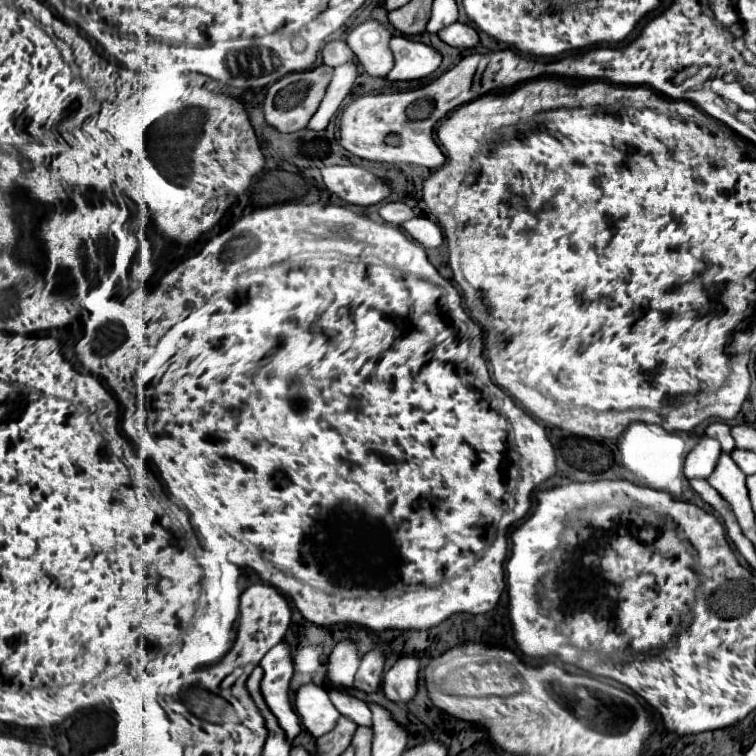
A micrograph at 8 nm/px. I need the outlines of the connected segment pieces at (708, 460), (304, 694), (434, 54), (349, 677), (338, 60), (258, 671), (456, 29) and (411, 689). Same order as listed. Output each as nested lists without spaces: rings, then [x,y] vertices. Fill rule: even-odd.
[[[701,436],[699,444],[689,452],[687,460],[685,460],[685,476],[691,478],[709,478],[709,474],[713,472],[717,458],[721,454],[721,446],[717,444],[717,440]]]
[[[303,684],[295,694],[295,708],[301,716],[303,728],[313,736],[323,736],[331,732],[341,714],[333,708],[327,688],[319,684]]]
[[[393,36],[391,50],[395,54],[395,66],[385,76],[387,80],[419,80],[433,74],[441,66],[441,52],[429,44],[409,40],[405,36]]]
[[[351,638],[341,640],[333,652],[329,654],[327,660],[327,678],[333,686],[339,688],[351,688],[353,686],[353,676],[359,668],[361,656],[357,650],[357,644]]]
[[[333,40],[325,44],[321,56],[323,56],[323,64],[327,66],[341,66],[353,60],[353,52],[349,52],[349,44],[345,44],[343,40]]]
[[[257,666],[257,668],[251,672],[249,680],[247,680],[247,688],[249,688],[253,700],[257,702],[257,706],[265,706],[265,708],[269,710],[269,706],[265,704],[265,698],[261,696],[261,676],[263,676],[263,668]]]
[[[453,22],[443,30],[439,30],[439,38],[455,48],[473,48],[479,42],[477,30],[461,22]]]
[[[401,656],[383,678],[383,692],[387,698],[395,702],[407,702],[417,692],[419,680],[419,658],[417,656]]]

